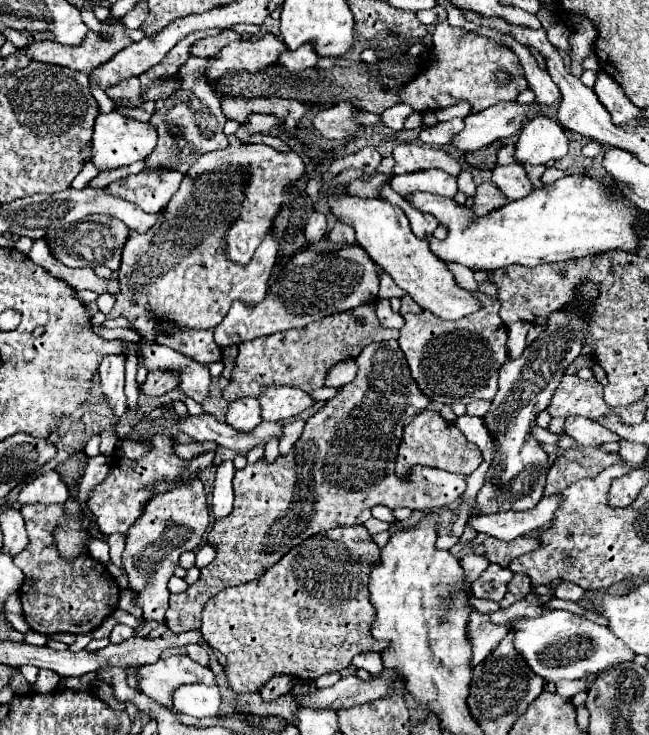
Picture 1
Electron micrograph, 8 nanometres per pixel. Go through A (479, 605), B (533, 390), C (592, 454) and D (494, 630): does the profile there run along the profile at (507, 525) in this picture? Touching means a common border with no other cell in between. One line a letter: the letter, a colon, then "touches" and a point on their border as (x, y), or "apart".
A: apart
B: touches (510, 510)
C: touches (550, 495)
D: apart

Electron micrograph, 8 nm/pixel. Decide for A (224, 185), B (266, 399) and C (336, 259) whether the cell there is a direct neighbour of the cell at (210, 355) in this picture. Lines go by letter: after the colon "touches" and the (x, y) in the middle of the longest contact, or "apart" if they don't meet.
A: touches (181, 328)
B: apart
C: touches (215, 340)

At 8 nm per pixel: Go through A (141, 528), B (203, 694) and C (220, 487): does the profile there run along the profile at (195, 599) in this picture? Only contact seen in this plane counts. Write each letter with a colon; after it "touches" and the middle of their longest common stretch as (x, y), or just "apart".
A: touches (167, 608)
B: apart
C: touches (233, 497)

